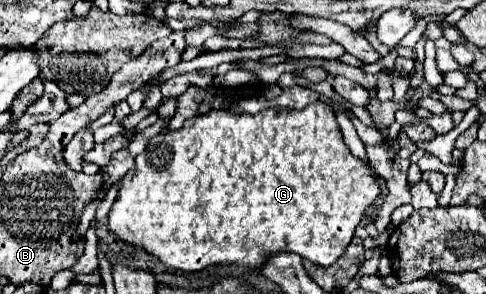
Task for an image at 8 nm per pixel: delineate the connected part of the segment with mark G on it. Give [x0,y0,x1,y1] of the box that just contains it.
[109,101,381,271]

